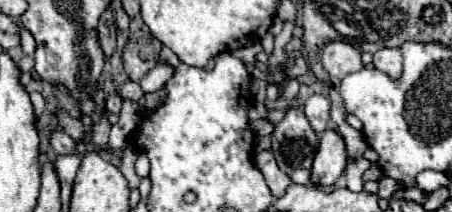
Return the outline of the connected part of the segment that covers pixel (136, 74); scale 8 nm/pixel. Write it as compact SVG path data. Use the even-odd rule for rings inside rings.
M146 28L130 34L128 44L124 46L124 52L122 52L124 70L130 76L130 80L140 82L156 66L160 48L162 44Z

